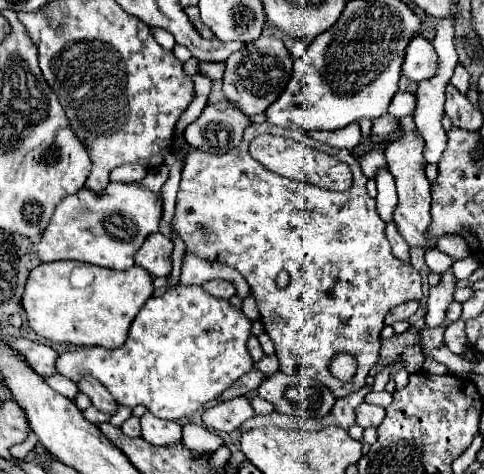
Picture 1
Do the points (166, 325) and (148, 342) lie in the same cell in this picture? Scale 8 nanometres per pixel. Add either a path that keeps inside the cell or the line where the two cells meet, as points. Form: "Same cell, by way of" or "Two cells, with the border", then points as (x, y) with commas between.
Same cell, by way of (152, 329)

